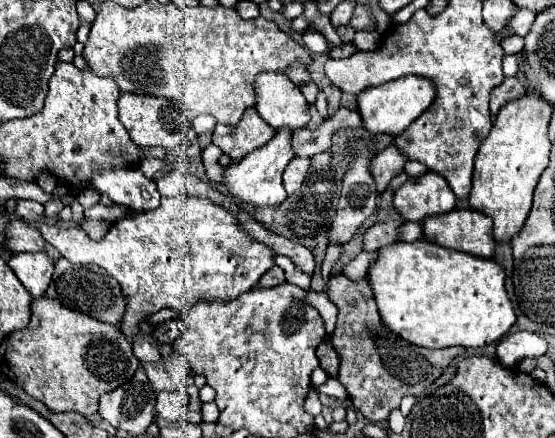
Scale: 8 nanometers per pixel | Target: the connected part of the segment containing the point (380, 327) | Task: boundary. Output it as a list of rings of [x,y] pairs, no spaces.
[[[344,273],[332,275],[328,281],[328,299],[338,307],[338,323],[332,335],[332,345],[340,357],[338,381],[346,387],[348,399],[370,421],[386,421],[390,411],[400,407],[404,395],[420,395],[444,373],[450,361],[464,353],[462,347],[424,349],[410,345],[396,333],[388,331],[378,315],[372,299],[368,277],[360,281],[348,279]]]

